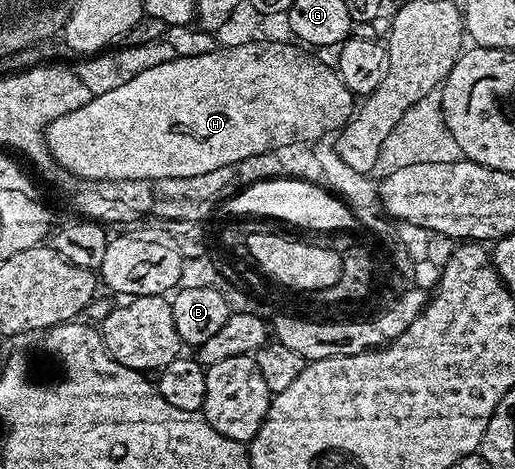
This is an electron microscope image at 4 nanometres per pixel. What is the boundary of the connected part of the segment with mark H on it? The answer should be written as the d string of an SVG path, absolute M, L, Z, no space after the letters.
M263 41L262 46L239 45L236 48L219 46L217 51L200 53L192 57L183 55L170 61L164 61L164 65L156 65L152 69L144 69L144 73L136 73L128 81L116 84L115 87L107 87L106 90L97 92L80 109L52 121L46 128L46 145L49 147L54 160L64 171L79 179L90 179L89 181L124 181L125 179L145 179L153 181L164 177L196 177L196 173L208 173L211 169L221 167L234 167L244 161L246 157L256 157L257 154L275 151L278 147L291 147L294 143L303 145L313 144L313 139L321 135L333 136L341 132L346 124L350 122L356 111L356 96L350 92L348 85L338 75L333 66L330 67L321 58L317 60L307 59L286 42L277 46L272 41Z

